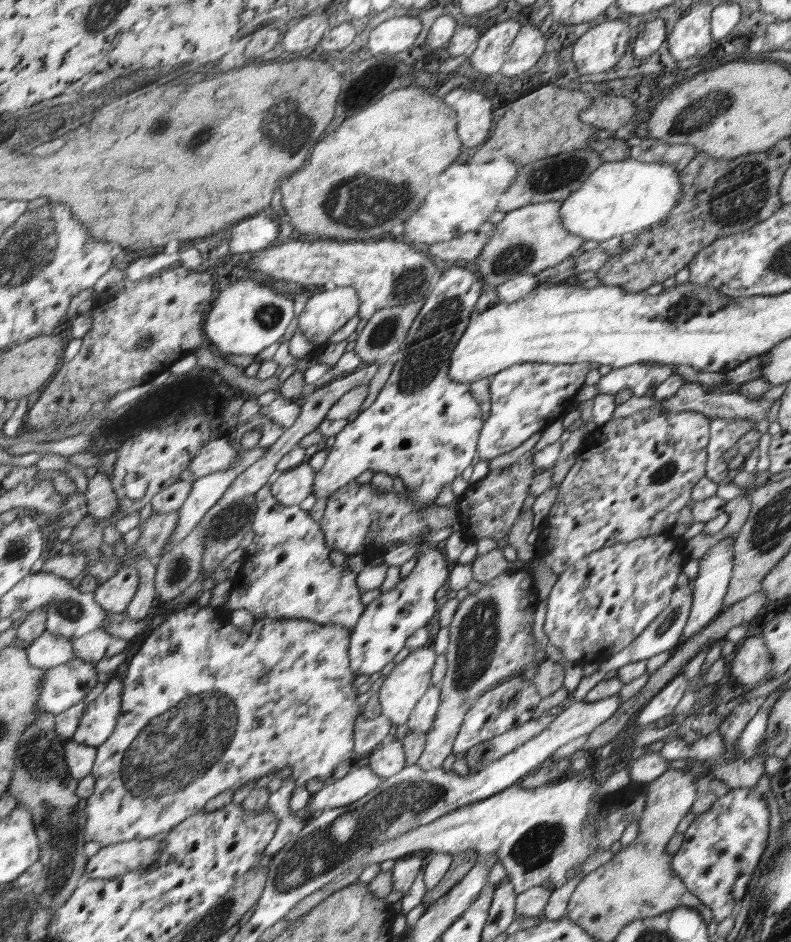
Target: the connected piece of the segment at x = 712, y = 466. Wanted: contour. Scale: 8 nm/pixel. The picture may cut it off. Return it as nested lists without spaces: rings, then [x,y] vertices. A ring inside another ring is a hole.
[[[711,417],[710,428],[710,446],[707,447],[709,454],[707,459],[706,476],[719,484],[724,481],[728,468],[720,468],[720,460],[724,456],[724,452],[729,448],[734,448],[736,442],[740,440],[740,436],[744,436],[746,432],[755,430],[756,423],[752,419],[724,419],[720,417]]]

